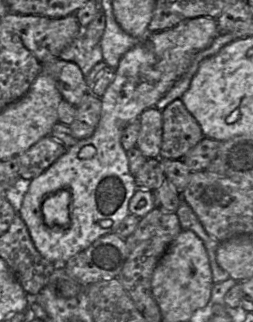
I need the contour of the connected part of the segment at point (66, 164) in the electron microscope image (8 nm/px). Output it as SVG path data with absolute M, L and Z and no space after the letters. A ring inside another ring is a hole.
M200 16L176 26L147 33L120 59L115 78L101 97L101 117L94 133L67 148L48 169L31 180L18 214L26 224L31 239L48 261L56 267L88 248L100 237L115 233L129 214L129 202L138 187L130 173L126 150L121 144L123 128L140 114L155 107L175 82L188 70L195 55L208 48L222 34L216 18ZM68 190L71 195L68 226L49 227L44 223L42 204L52 194Z

